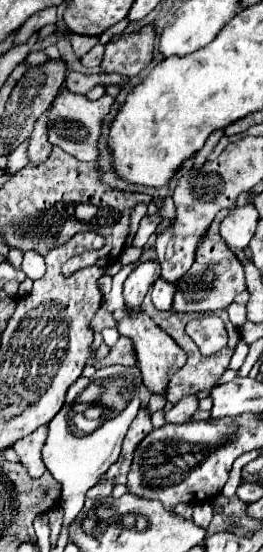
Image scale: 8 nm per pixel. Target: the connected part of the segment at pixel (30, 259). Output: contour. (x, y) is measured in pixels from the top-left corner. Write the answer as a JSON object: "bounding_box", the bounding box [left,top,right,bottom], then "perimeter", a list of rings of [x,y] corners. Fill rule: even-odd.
{"bounding_box":[21,250,45,280],"perimeter":[[[27,250],[25,256],[23,256],[23,264],[21,264],[21,270],[31,278],[31,280],[37,280],[45,274],[45,260],[39,252],[35,250]]]}

